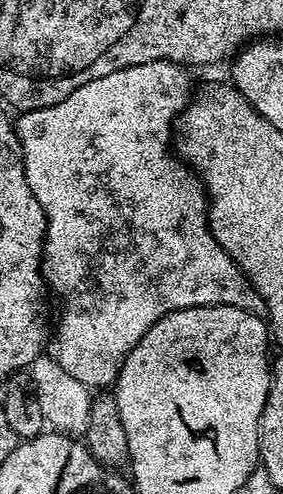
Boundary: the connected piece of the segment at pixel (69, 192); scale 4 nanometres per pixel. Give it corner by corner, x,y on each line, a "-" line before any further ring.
174,62
136,64
120,72
108,72
108,76
100,76
100,80
92,80
76,88
68,97
60,100
60,104
52,104
39,110
27,110
19,117
22,119
17,119
16,122
18,142
26,154
26,170
30,170
30,186
34,186
34,194
42,198
42,206
46,206
46,214
50,214
50,242
42,248
46,274
50,274
54,290
58,290
58,294
62,294
62,302
66,302
66,322
61,322
56,327
56,357
60,368
64,368
68,376
76,376
80,384
91,388
113,387
128,352
132,352
132,348
140,344
144,332
148,332
148,328
152,328
152,324
156,324
156,320
160,320
168,312
197,306
231,306
251,310
259,316
266,312
266,301
258,295
256,288
252,288
232,256
228,256
228,252
224,252
224,248
220,248
220,244
212,236
208,225
206,187
202,185
201,178
195,175
187,163
172,153
172,127
192,97
190,78
186,74
189,74
187,67
177,66

